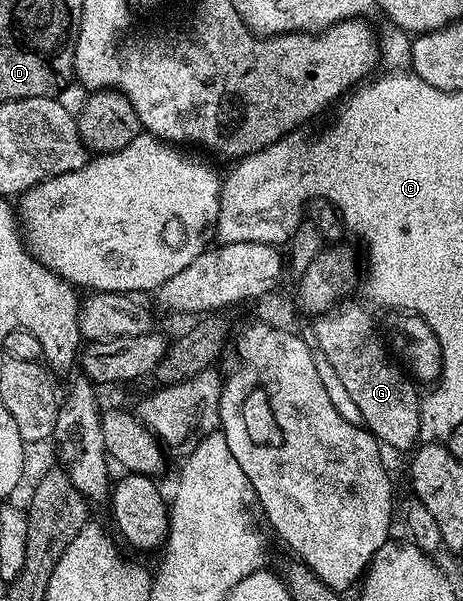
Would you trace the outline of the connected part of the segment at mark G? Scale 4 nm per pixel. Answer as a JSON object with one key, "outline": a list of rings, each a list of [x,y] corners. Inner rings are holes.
{"outline":[[[338,305],[314,321],[317,322],[313,326],[313,334],[317,337],[316,349],[319,354],[321,349],[320,357],[323,362],[325,357],[326,362],[324,365],[333,369],[337,377],[334,378],[336,385],[347,388],[355,408],[359,408],[361,422],[376,436],[378,442],[388,449],[390,446],[393,450],[412,451],[421,438],[421,398],[417,394],[418,387],[391,361],[382,335],[380,338],[373,327],[372,316],[361,306],[345,305]]]}

